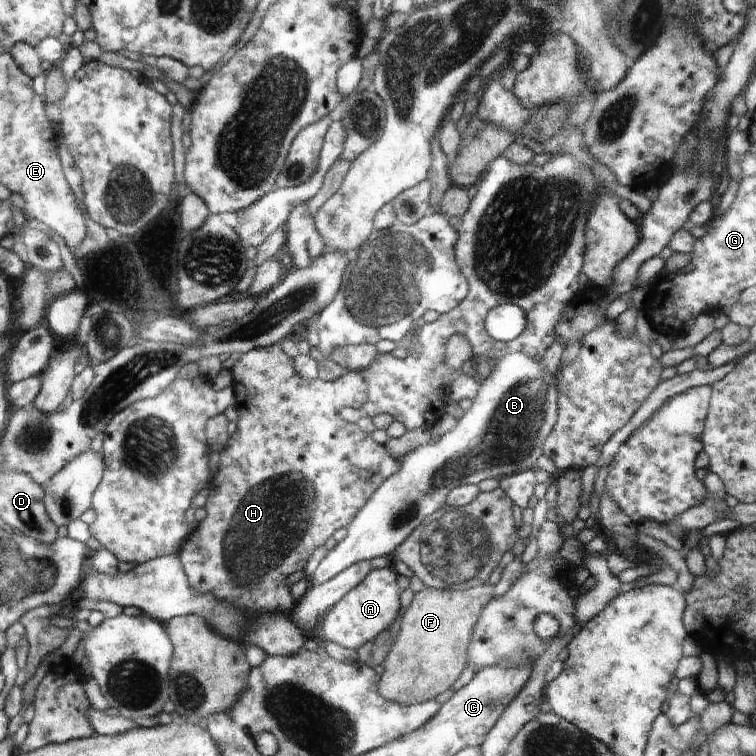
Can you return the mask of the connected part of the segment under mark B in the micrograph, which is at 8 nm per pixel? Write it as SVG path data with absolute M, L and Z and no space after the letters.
M507 354L494 362L488 378L480 380L480 390L472 400L472 406L465 410L464 416L456 422L456 426L436 442L428 442L424 446L414 448L412 452L404 454L400 470L386 478L380 488L370 496L370 500L358 510L350 524L346 524L340 533L338 544L327 551L316 570L309 576L310 586L320 586L351 564L362 560L372 560L377 556L392 558L394 552L410 533L425 518L446 505L446 496L461 484L479 484L488 478L501 479L525 470L536 469L536 460L543 454L543 444L552 432L557 421L558 390L553 374L548 374L537 360L528 358L526 354Z

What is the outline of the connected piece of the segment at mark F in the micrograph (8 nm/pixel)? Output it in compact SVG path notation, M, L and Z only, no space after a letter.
M490 582L468 590L436 590L425 587L414 593L411 604L401 616L400 631L384 660L384 672L378 692L386 700L398 704L433 701L438 694L452 687L467 667L468 644L482 608L493 598Z

